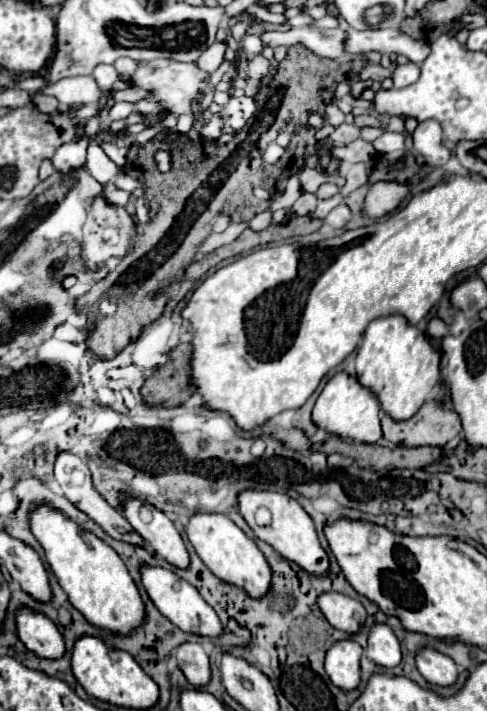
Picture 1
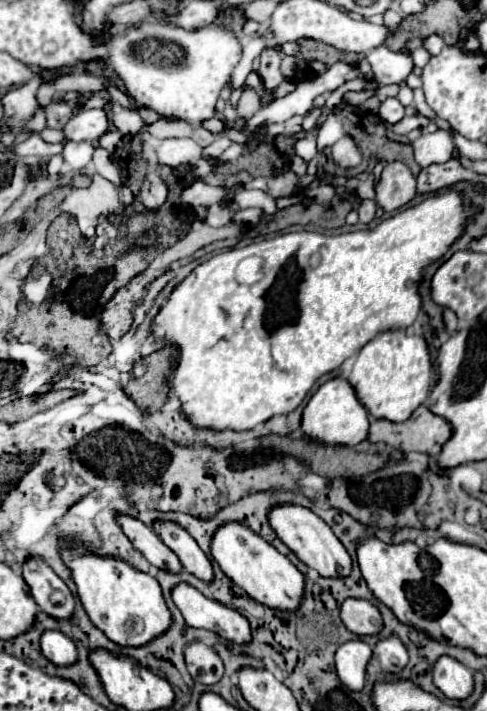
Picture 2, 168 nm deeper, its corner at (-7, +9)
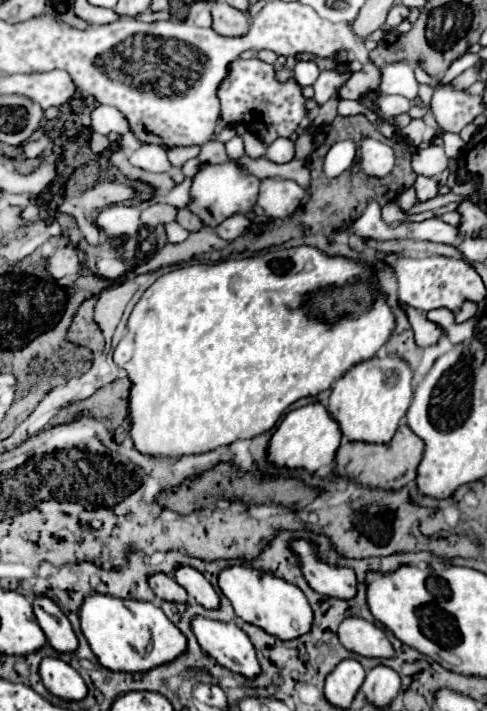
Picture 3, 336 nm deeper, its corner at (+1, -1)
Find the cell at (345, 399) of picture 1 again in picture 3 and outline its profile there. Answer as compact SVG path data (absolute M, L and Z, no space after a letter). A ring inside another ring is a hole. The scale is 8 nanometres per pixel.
M311 402L297 410L291 410L275 430L269 442L269 460L277 466L287 468L305 468L309 472L317 472L319 468L333 464L343 432L339 422L329 414L327 406L321 402Z

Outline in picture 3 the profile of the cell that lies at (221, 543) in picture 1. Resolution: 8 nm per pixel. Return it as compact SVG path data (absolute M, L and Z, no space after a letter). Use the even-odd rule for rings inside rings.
M235 564L221 570L217 582L221 592L233 604L235 614L245 622L263 628L267 634L277 636L281 640L293 640L311 630L311 622L313 622L311 606L305 594L295 584L281 580L271 572L247 570L243 564Z

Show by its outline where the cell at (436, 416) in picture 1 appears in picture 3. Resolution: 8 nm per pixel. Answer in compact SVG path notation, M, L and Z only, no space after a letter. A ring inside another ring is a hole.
M403 422L397 428L397 434L389 444L369 444L369 442L349 442L347 438L341 442L337 450L335 470L333 474L353 476L363 486L377 486L377 488L393 488L399 490L417 478L417 468L421 464L425 452L425 442Z

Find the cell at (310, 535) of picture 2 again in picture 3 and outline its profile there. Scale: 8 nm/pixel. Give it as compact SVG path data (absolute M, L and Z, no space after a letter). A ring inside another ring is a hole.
M305 538L293 540L289 544L289 548L295 554L307 584L315 592L319 592L323 596L331 596L331 598L343 598L343 600L349 600L355 596L357 580L355 580L355 572L351 568L331 566L331 564L323 562L319 558L317 544L311 540L305 540Z

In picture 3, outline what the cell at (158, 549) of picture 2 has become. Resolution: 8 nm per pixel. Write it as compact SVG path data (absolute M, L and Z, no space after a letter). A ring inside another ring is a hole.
M155 572L147 578L149 588L155 592L157 598L161 600L187 600L187 592L185 588L181 588L173 576L165 574L165 572Z

